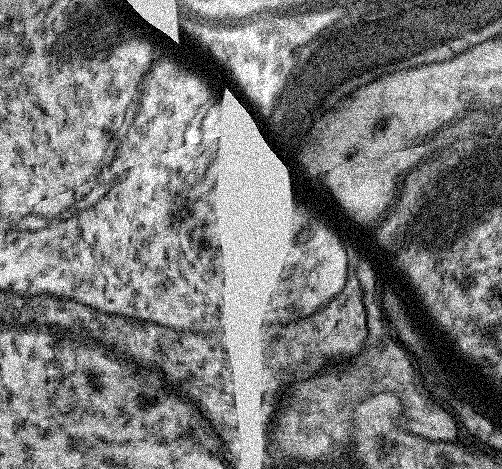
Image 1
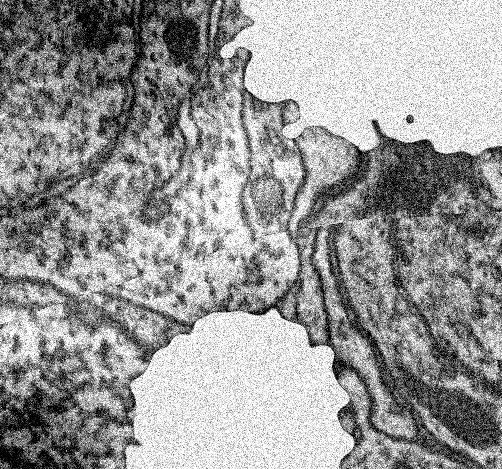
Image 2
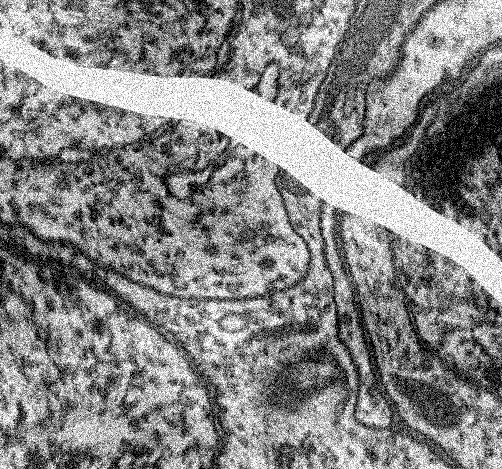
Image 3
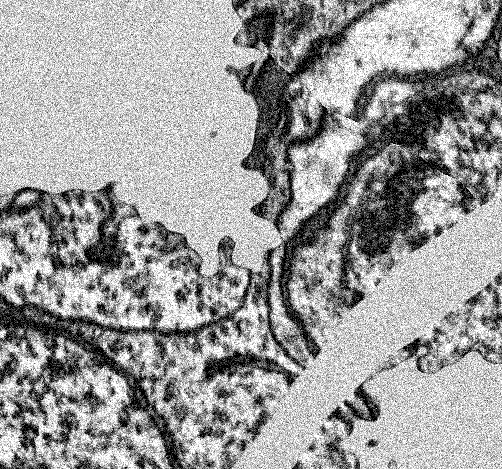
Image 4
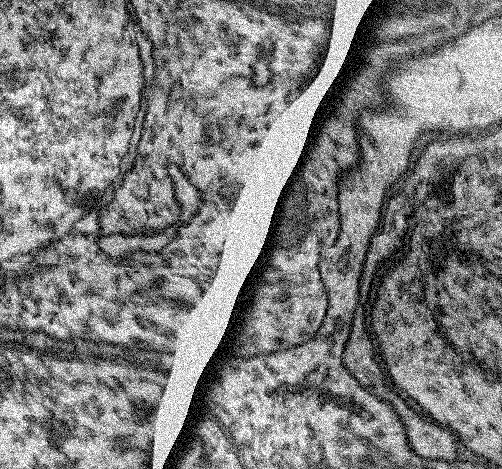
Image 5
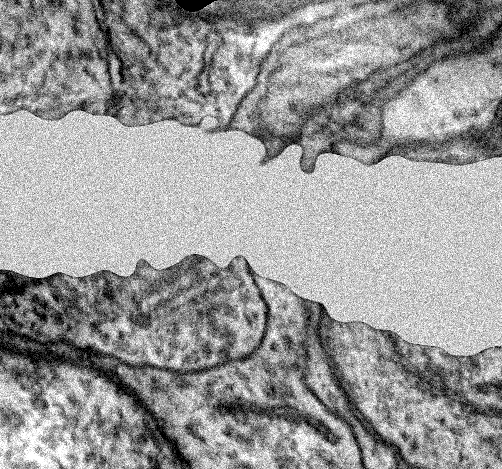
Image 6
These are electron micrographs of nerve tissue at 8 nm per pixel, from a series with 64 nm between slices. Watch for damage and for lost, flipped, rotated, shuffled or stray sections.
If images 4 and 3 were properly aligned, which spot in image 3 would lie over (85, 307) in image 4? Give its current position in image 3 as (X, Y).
(123, 262)

